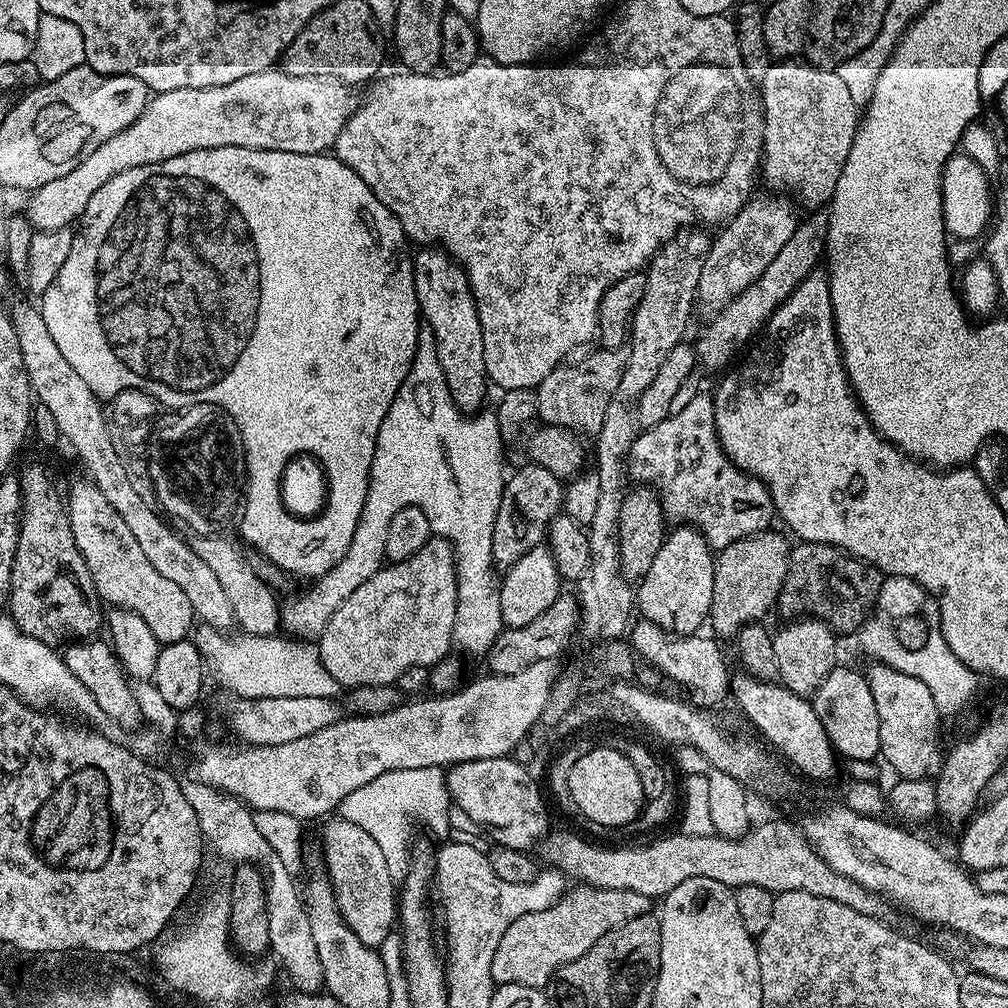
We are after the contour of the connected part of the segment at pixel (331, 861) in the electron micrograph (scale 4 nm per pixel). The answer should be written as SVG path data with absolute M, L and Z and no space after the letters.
M328 818L323 821L320 844L324 847L324 860L328 863L327 883L332 885L340 917L350 926L366 946L379 949L380 943L393 935L398 920L398 888L386 866L386 858L378 842L366 834L360 826L343 818Z

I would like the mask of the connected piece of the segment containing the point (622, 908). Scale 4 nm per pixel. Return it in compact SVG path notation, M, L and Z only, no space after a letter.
M569 887L560 899L544 910L522 914L518 922L510 922L498 950L494 950L492 979L497 985L525 984L543 989L563 964L578 959L604 933L641 915L650 904L649 897L626 888Z

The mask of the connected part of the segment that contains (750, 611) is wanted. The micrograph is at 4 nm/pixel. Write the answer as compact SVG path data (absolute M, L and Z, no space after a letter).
M765 530L742 538L738 542L730 542L730 546L715 553L712 561L714 598L708 614L710 628L711 624L713 628L711 631L717 637L739 637L745 626L763 621L763 616L776 608L776 599L782 590L782 582L788 569L790 540L783 531L772 531Z

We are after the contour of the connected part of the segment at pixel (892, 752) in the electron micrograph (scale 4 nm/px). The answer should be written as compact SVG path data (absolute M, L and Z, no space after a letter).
M879 662L869 663L869 668L866 668L866 675L868 678L868 685L870 686L870 694L874 694L874 704L878 706L878 716L880 718L880 747L882 749L883 759L888 759L888 764L897 773L897 777L905 780L927 780L934 778L940 773L940 768L944 764L946 755L946 744L940 741L940 720L942 720L942 713L938 710L938 706L934 702L934 694L930 694L930 686L926 686L926 682L922 682L918 678L914 678L910 674L902 674L898 670L894 670L890 666Z

